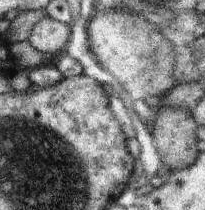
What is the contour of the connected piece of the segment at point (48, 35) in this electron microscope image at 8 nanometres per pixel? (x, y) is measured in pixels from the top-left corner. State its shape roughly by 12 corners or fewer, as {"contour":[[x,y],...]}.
{"contour":[[45,16],[28,42],[48,58],[67,45],[70,26]]}

